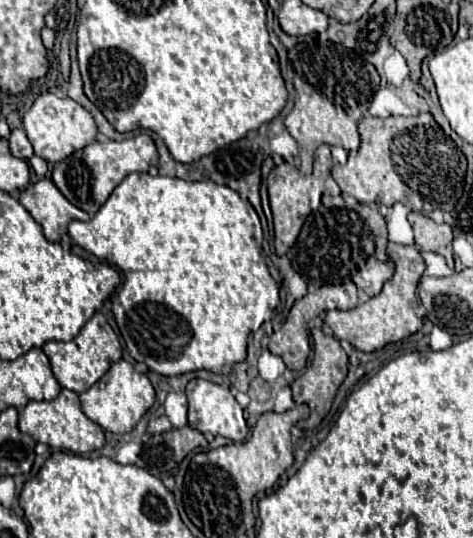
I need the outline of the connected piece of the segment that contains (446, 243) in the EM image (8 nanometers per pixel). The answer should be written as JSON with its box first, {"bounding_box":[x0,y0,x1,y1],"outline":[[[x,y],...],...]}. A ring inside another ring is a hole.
{"bounding_box":[411,214,453,268],"outline":[[[411,214],[411,226],[415,230],[415,244],[421,250],[435,252],[445,258],[447,266],[453,268],[453,250],[451,250],[451,226],[449,224],[435,224],[431,218],[423,214]]]}

